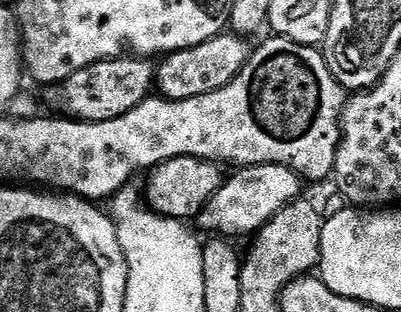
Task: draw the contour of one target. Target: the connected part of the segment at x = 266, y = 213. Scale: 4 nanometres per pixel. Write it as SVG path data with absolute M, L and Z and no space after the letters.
M254 164L253 166L242 166L235 171L236 175L225 177L224 183L210 196L210 200L202 208L202 212L196 215L194 222L205 230L208 236L233 236L232 234L255 235L257 230L261 230L268 221L282 208L286 208L291 202L297 201L301 197L300 185L302 179L300 175L294 173L290 168L282 164Z

